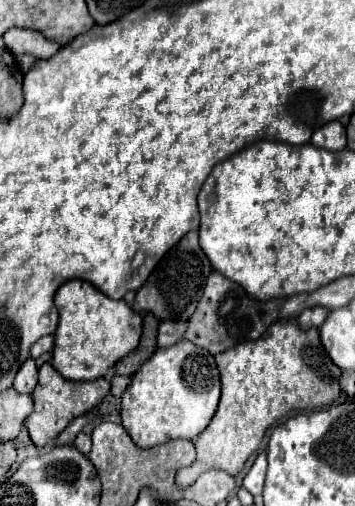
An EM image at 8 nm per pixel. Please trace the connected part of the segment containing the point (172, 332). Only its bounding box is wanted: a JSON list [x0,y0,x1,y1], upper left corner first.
[156,322,186,348]

